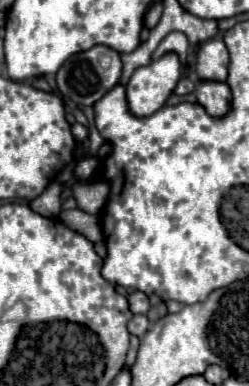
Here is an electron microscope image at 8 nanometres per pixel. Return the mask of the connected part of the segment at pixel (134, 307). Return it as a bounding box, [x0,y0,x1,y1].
[127,290,149,314]

